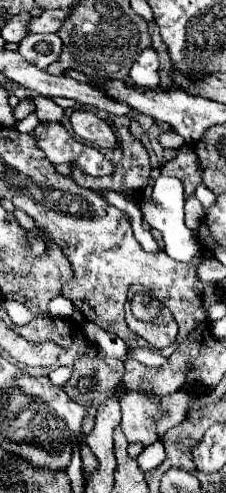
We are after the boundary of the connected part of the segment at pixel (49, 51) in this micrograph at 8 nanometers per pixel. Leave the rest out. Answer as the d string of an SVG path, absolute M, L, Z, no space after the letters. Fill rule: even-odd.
M28 34L20 46L18 52L26 60L56 60L62 48L62 40L56 34Z

